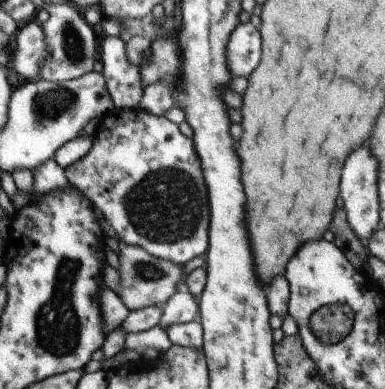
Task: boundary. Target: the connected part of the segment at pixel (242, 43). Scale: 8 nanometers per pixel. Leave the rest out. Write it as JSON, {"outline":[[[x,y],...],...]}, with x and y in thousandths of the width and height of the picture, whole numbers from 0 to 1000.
{"outline":[[[621,62],[610,75],[613,93],[603,93],[603,103],[592,108],[592,175],[603,175],[603,195],[649,195],[675,154],[681,154],[681,98],[675,98],[675,77],[655,62]]]}

